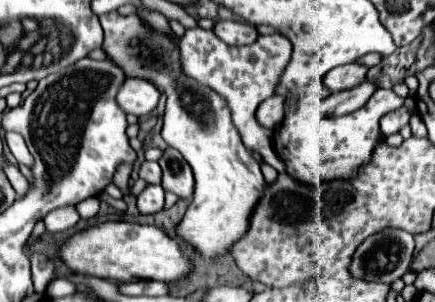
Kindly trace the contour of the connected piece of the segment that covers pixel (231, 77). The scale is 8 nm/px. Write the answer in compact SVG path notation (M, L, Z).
M201 27L187 29L185 35L179 39L183 71L185 75L197 79L199 83L217 91L233 113L233 125L237 127L239 135L243 137L243 145L263 157L269 165L273 165L279 173L285 171L283 159L277 155L271 143L271 131L261 127L255 119L255 109L267 97L275 95L275 87L291 59L291 41L281 33L273 35L259 35L257 41L249 47L229 47L221 43L213 31L205 31Z

